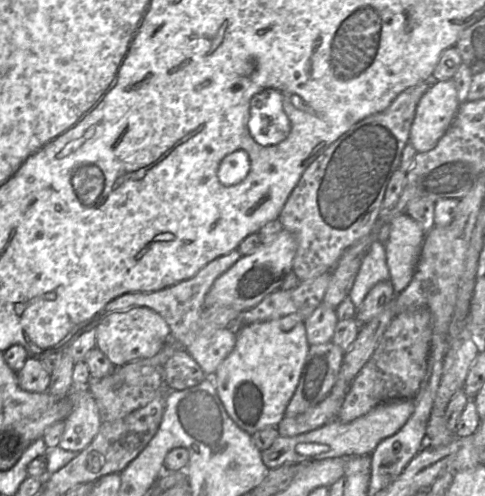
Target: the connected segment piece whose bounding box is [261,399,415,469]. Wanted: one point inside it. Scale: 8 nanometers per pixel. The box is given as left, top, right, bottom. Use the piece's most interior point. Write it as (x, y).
(360, 437)

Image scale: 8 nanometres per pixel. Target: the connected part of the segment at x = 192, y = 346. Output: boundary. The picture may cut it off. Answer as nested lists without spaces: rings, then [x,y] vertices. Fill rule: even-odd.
[[[235,249],[212,260],[190,279],[155,292],[125,293],[110,301],[105,307],[105,313],[133,307],[147,307],[154,310],[167,322],[170,328],[170,339],[180,343],[200,365],[206,375],[213,379],[218,366],[235,347],[236,330],[217,326],[201,327],[201,314],[205,309],[204,300],[215,280],[241,257],[241,253]]]

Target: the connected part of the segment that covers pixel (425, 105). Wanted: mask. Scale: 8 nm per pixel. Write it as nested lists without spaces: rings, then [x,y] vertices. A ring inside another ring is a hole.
[[[433,81],[420,99],[410,130],[410,142],[417,152],[432,150],[452,124],[460,106],[454,81]]]

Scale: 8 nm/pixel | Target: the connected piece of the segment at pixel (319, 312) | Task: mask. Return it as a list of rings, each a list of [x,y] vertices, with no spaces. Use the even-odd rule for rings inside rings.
[[[322,302],[304,321],[308,344],[324,344],[332,340],[338,322],[336,308]]]

